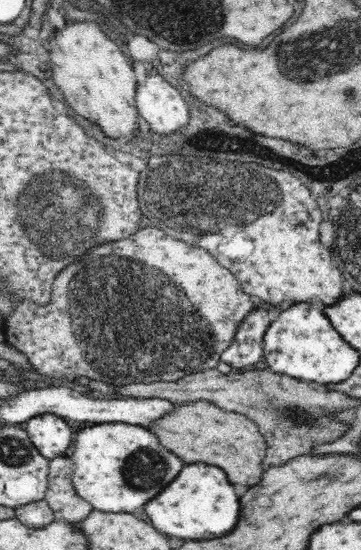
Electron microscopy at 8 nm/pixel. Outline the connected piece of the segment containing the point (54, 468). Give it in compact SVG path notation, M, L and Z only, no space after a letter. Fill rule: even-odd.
M64 453L47 459L47 466L47 488L44 499L53 509L55 520L77 522L77 520L85 518L89 514L91 506L73 488L72 458Z

